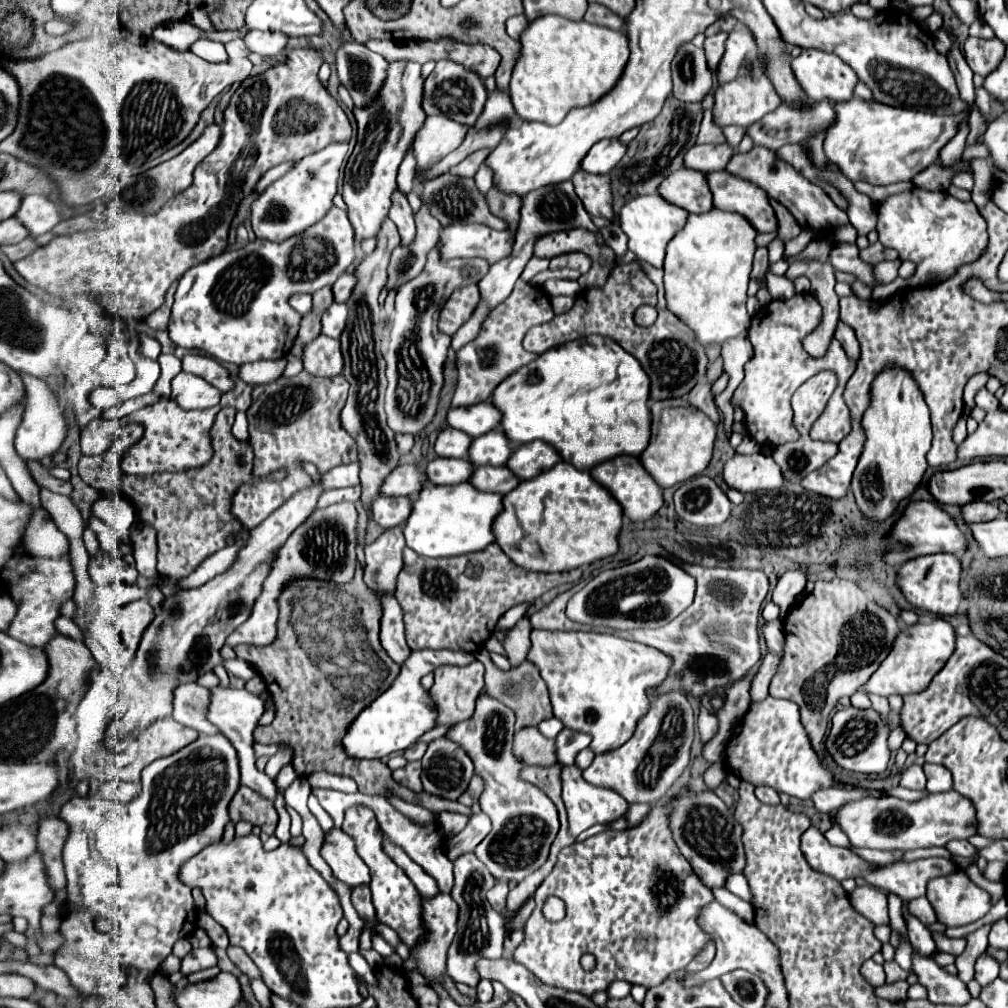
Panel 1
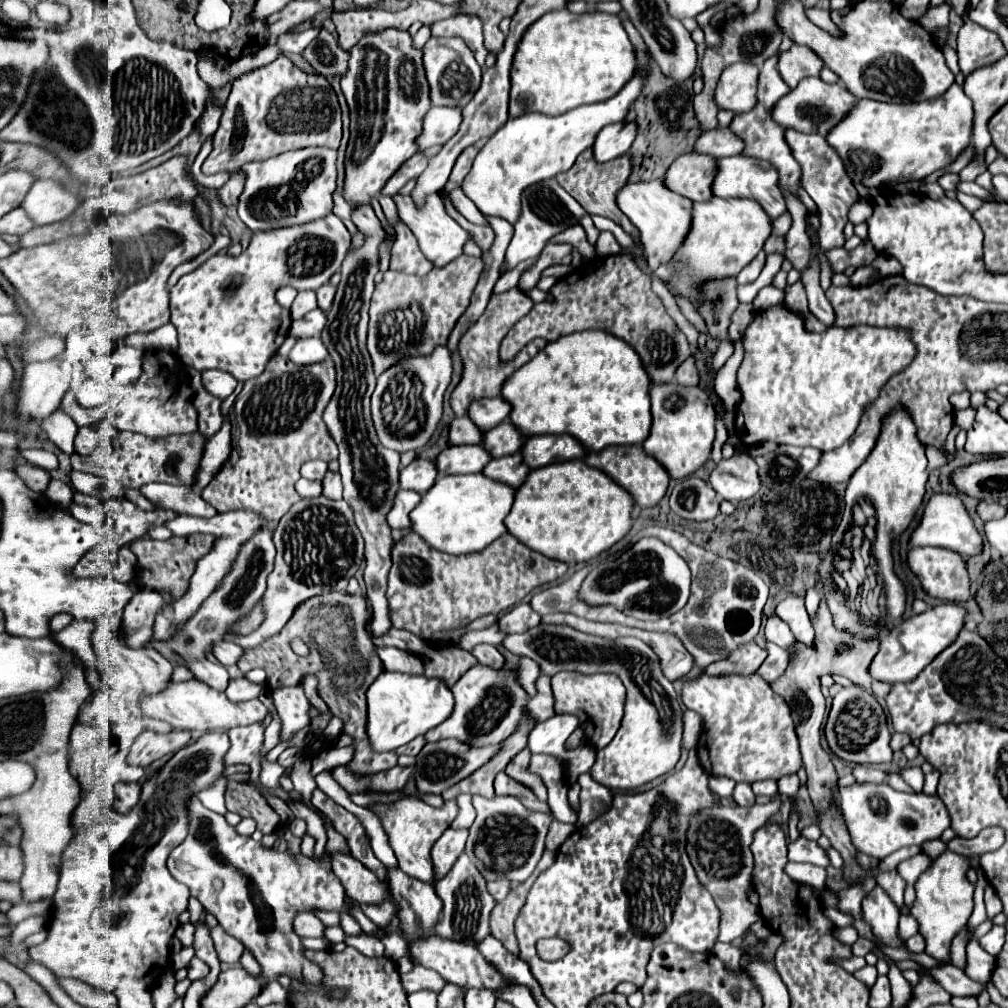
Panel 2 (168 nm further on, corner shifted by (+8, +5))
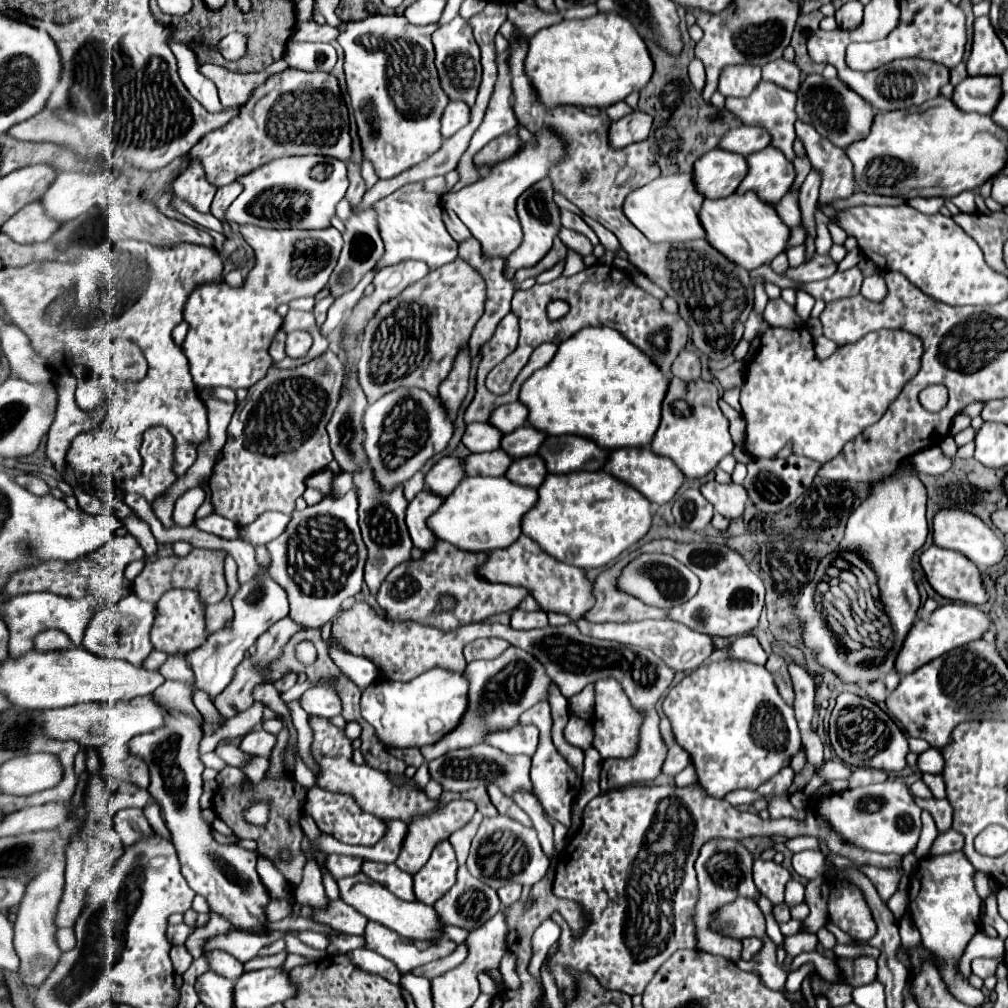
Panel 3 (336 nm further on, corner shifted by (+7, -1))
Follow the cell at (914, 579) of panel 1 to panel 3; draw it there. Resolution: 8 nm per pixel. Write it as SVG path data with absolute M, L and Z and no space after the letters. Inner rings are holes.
M931 546L921 554L919 564L931 588L943 598L967 602L967 604L987 602L989 596L983 588L979 568L963 554L957 554L953 550L943 550L939 546Z

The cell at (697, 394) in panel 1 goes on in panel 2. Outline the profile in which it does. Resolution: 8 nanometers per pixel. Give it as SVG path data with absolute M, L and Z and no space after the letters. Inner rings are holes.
M692 356L686 358L684 364L678 366L678 370L676 370L676 382L686 384L686 386L696 386L700 382L700 374L698 374L698 368L696 368Z

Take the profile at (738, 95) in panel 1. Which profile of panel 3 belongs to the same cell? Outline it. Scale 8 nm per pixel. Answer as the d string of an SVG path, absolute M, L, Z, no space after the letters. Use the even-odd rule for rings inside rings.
M727 66L719 78L719 92L729 98L747 98L761 82L759 66Z

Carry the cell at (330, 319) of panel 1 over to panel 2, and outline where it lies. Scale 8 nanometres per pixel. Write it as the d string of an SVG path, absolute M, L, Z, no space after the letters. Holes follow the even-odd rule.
M316 308L316 310L312 310L312 312L308 312L304 318L300 318L300 320L292 320L292 326L290 326L290 336L294 336L294 338L306 338L306 336L320 336L320 332L322 332L322 328L324 328L324 318L326 318L326 314L320 310L320 308Z

